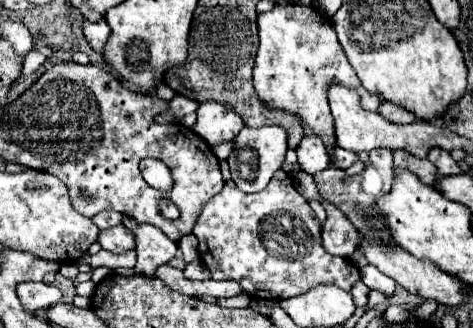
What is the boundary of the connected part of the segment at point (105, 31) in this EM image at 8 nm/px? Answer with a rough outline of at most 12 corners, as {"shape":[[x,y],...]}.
{"shape":[[105,20],[83,22],[83,36],[95,52],[101,52],[109,26]]}

